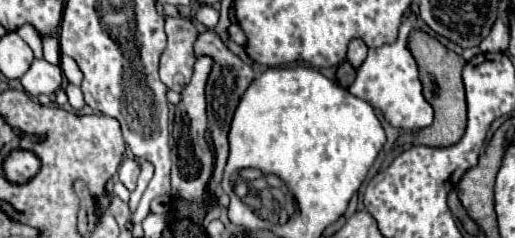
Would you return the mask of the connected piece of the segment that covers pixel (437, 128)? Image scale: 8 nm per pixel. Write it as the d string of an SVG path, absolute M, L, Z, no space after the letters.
M412 31L408 39L410 53L414 55L414 61L418 63L418 73L424 85L424 91L430 89L430 75L436 79L440 93L438 99L428 99L428 103L434 109L434 121L430 127L424 127L420 131L408 131L400 137L400 145L412 143L412 145L428 145L428 147L448 147L452 143L458 143L464 135L466 129L466 99L464 99L464 85L462 85L462 67L464 67L464 57L456 55L454 51L446 49L438 39L430 37L424 31Z

